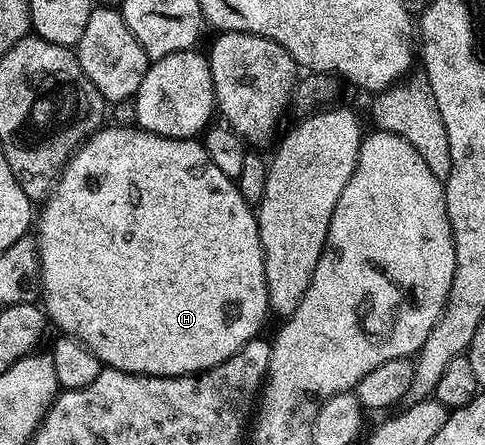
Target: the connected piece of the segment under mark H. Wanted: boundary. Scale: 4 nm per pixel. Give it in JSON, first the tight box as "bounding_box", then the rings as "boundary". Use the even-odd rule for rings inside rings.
{"bounding_box":[39,127,270,376],"boundary":[[[102,127],[90,136],[66,166],[57,182],[55,194],[50,195],[40,209],[39,247],[41,249],[41,291],[43,311],[50,321],[61,327],[66,336],[81,340],[93,351],[106,368],[123,370],[136,376],[191,376],[206,372],[219,362],[227,362],[244,344],[258,339],[265,315],[270,315],[267,294],[267,274],[265,255],[259,238],[256,211],[244,200],[238,185],[207,154],[200,139],[176,140],[166,136],[156,136],[139,127]]]}

